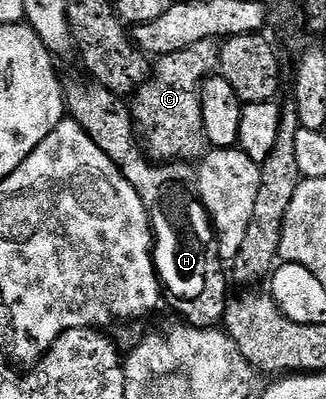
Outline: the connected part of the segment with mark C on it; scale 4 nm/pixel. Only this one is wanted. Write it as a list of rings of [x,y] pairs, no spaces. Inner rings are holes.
[[[203,40],[199,44],[191,44],[191,48],[183,48],[174,54],[157,58],[151,70],[148,82],[137,87],[131,98],[133,125],[143,143],[144,149],[154,162],[188,162],[196,163],[205,157],[207,143],[203,128],[203,108],[201,107],[201,86],[219,66],[219,46],[214,40]]]

